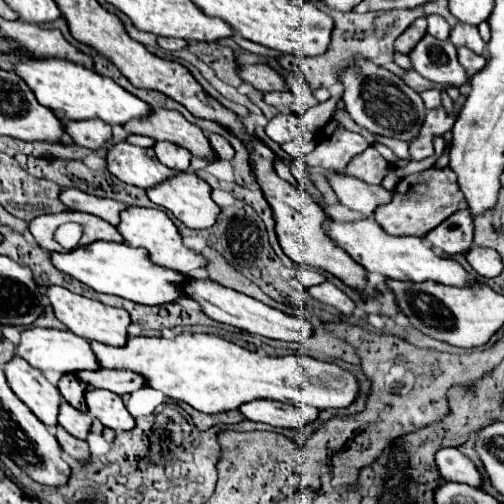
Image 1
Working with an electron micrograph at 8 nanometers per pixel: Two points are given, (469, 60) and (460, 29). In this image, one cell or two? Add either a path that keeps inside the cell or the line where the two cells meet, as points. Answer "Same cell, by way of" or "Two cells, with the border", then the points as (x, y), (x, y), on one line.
Two cells, with the border (457, 48), (464, 46), (474, 51), (474, 53), (486, 56)

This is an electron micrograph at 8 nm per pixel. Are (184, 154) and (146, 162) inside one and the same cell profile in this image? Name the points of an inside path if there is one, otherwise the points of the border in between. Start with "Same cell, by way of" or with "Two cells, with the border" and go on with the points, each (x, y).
Two cells, with the border (153, 148), (154, 153), (156, 154), (156, 157), (160, 160), (161, 164), (164, 164), (166, 165), (166, 167), (172, 169), (180, 170), (181, 172)

